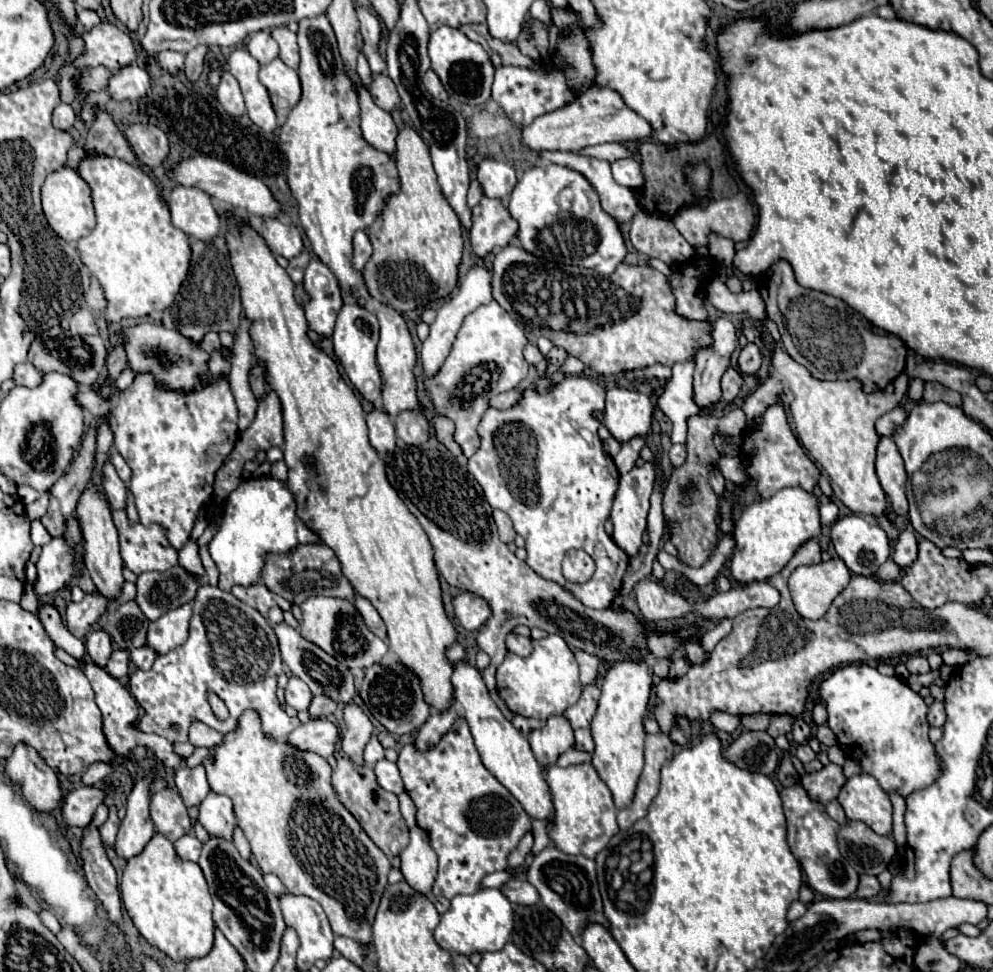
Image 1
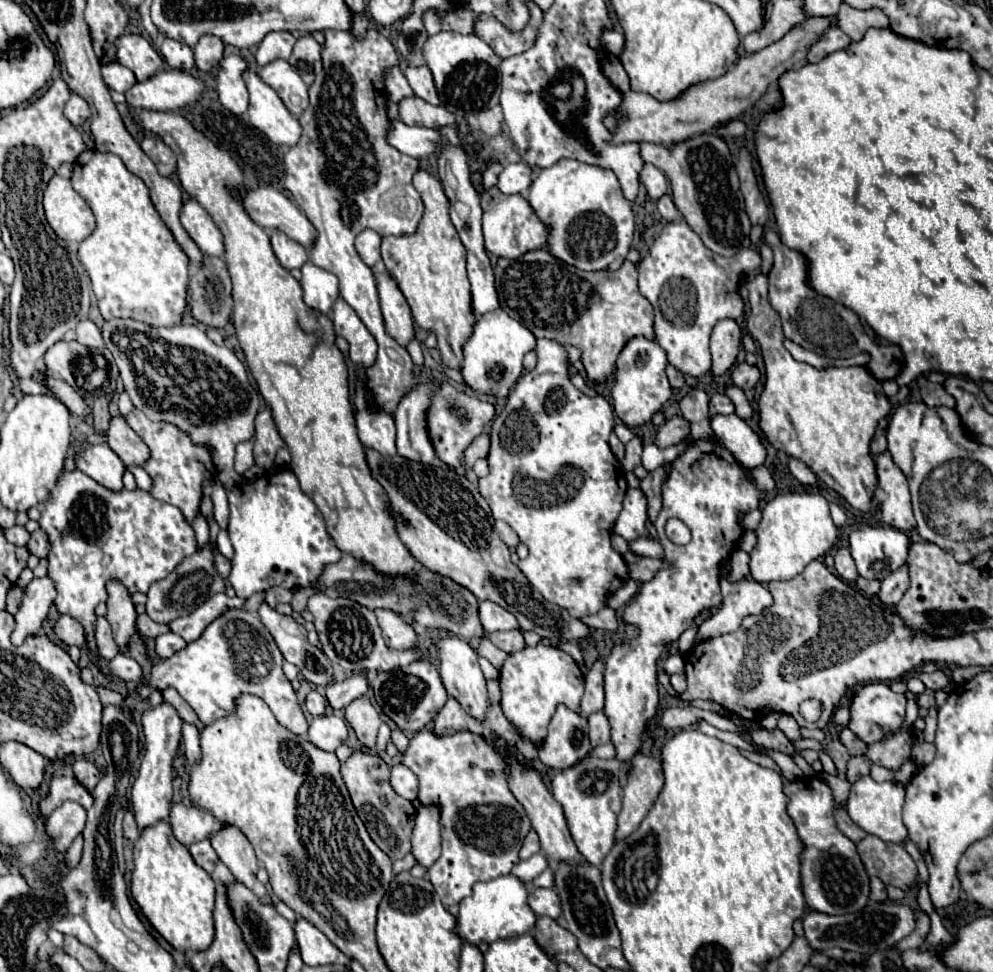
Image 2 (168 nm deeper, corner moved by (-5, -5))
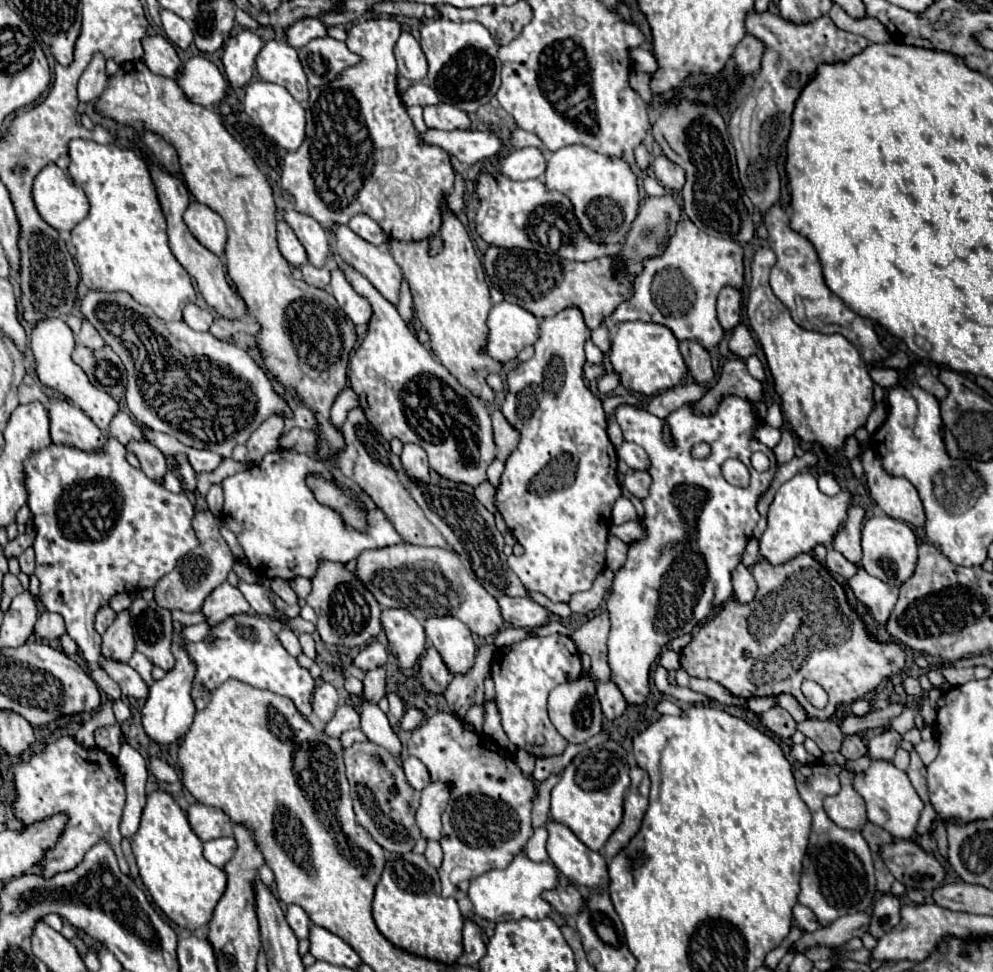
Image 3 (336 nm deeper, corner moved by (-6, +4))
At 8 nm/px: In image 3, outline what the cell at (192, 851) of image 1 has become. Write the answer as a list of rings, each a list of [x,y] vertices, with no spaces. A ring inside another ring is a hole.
[[[221,837],[221,839],[211,839],[207,843],[203,843],[203,855],[209,863],[213,863],[215,867],[225,867],[225,863],[233,857],[235,853],[235,839],[233,837]]]

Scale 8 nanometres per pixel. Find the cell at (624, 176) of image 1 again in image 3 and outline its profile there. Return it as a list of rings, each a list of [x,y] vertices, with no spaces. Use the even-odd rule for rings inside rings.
[[[657,157],[653,161],[653,171],[655,171],[655,177],[667,187],[667,189],[675,189],[679,191],[683,185],[685,185],[685,171],[675,165],[673,161],[669,161],[667,157]]]

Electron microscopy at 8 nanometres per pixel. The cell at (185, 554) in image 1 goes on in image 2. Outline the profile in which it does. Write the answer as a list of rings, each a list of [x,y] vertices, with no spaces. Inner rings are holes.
[[[200,514],[200,516],[192,522],[192,528],[194,528],[194,532],[196,532],[196,544],[198,544],[198,550],[200,550],[200,546],[204,546],[204,544],[208,542],[208,522],[206,522],[206,518]]]

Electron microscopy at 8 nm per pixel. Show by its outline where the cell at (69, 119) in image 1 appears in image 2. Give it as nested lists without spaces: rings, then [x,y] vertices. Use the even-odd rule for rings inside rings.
[[[72,94],[70,100],[68,100],[68,104],[66,104],[66,108],[64,108],[64,116],[66,116],[76,128],[80,128],[80,126],[86,122],[86,118],[90,116],[90,108],[88,108],[88,104],[86,104],[78,94]]]

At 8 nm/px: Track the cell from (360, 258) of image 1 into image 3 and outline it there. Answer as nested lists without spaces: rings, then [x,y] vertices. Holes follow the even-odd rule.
[[[357,213],[357,215],[353,215],[351,219],[349,219],[349,227],[359,235],[359,237],[363,237],[365,241],[369,241],[371,245],[383,245],[383,241],[387,239],[385,237],[385,233],[381,231],[381,227],[369,217],[369,215],[365,215],[365,213]]]

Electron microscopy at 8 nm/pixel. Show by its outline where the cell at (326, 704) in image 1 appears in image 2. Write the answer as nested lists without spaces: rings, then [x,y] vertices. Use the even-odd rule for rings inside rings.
[[[352,676],[342,682],[334,682],[326,688],[326,700],[332,710],[344,710],[352,700],[364,696],[368,690],[368,684],[362,676]]]

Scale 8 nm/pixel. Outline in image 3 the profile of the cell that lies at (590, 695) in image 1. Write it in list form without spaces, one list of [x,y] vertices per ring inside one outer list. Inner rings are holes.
[[[603,611],[581,625],[573,635],[573,643],[579,653],[587,653],[591,657],[591,675],[603,683],[609,681],[609,663],[607,663],[607,639],[609,639],[609,613]]]

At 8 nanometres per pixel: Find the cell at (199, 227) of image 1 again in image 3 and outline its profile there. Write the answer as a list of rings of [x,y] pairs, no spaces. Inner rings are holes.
[[[193,201],[185,215],[185,225],[189,227],[191,235],[211,253],[215,253],[217,257],[225,255],[225,243],[227,243],[227,229],[223,219],[211,211],[209,207]]]

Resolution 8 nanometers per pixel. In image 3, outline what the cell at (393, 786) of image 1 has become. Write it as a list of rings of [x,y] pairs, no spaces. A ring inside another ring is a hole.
[[[407,757],[407,759],[403,761],[403,771],[405,771],[405,775],[407,775],[409,785],[415,787],[417,791],[425,789],[425,785],[431,783],[427,767],[425,767],[417,757]]]

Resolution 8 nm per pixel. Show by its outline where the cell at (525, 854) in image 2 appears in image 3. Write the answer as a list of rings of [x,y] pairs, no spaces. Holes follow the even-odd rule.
[[[559,773],[551,775],[549,779],[545,779],[543,783],[539,783],[537,787],[537,795],[533,799],[533,827],[541,827],[549,821],[549,793],[553,789],[553,785],[559,781]]]

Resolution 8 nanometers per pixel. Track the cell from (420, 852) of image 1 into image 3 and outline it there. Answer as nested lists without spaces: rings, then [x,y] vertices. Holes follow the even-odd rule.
[[[443,781],[429,783],[421,791],[421,807],[417,811],[417,825],[425,839],[441,839],[441,813],[451,795],[451,785]]]

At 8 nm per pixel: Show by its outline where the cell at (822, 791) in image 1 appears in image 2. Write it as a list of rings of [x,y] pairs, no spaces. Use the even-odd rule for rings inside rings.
[[[856,756],[856,758],[850,758],[848,760],[848,770],[846,770],[846,780],[850,784],[854,784],[856,780],[860,780],[862,776],[868,776],[870,772],[870,760],[866,760],[864,756]]]

